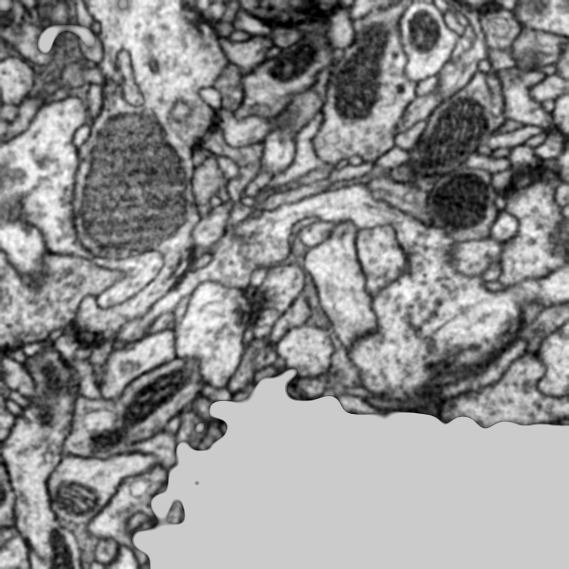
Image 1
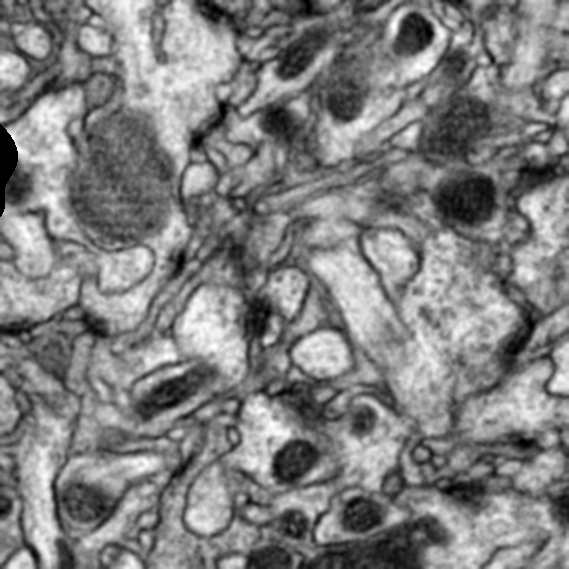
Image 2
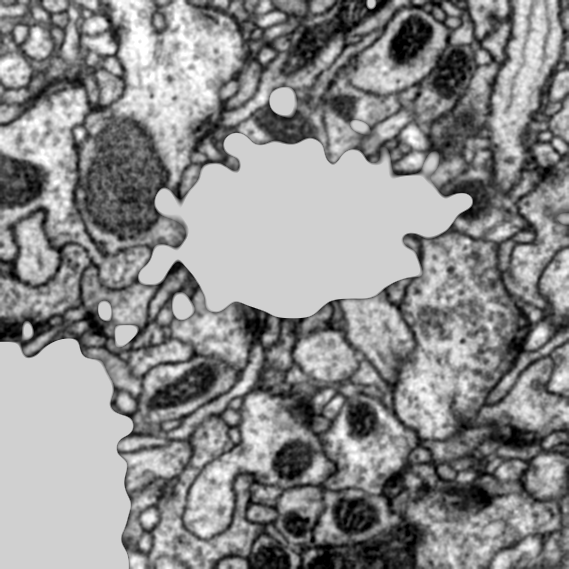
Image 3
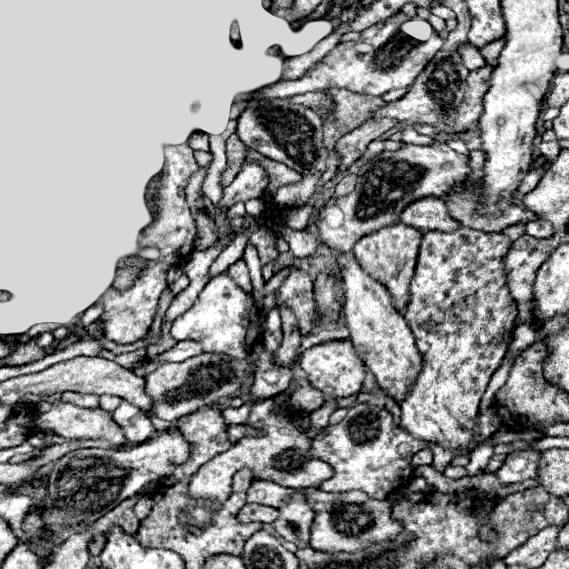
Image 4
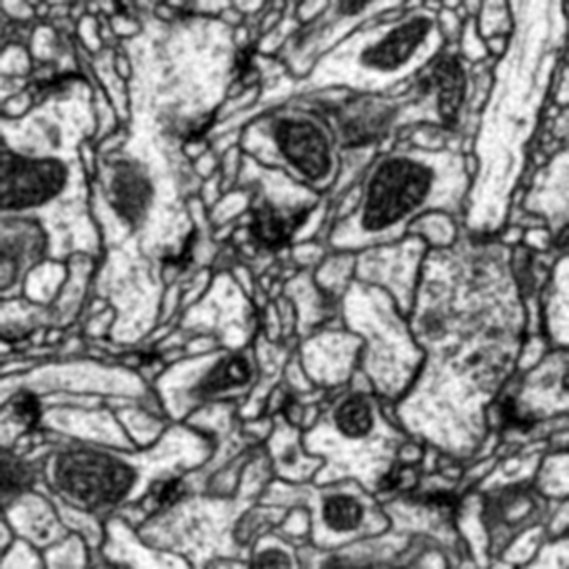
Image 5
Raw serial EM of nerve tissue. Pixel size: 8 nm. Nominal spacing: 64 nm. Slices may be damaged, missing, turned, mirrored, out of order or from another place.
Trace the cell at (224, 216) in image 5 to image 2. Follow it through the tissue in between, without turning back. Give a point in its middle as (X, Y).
(266, 168)

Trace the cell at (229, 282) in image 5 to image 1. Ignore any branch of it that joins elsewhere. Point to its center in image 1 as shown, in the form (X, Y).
(214, 324)

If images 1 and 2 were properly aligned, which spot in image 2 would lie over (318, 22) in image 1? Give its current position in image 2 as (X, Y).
(312, 22)

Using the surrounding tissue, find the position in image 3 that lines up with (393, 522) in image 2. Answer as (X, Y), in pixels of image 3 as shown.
(393, 522)

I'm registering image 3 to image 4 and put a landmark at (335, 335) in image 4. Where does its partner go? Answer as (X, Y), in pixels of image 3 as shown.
(332, 325)

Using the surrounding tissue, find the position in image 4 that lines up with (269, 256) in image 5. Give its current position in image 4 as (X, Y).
(270, 251)

